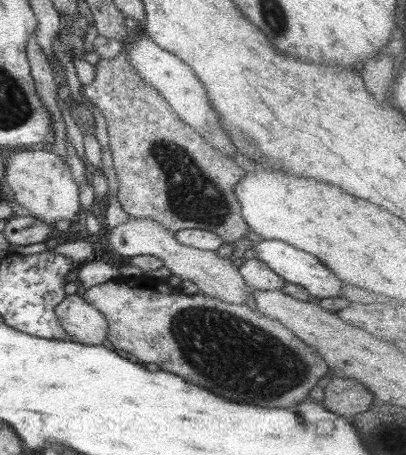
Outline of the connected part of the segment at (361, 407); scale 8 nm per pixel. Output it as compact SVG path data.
M331 376L323 388L323 399L320 404L329 412L351 417L365 412L371 406L373 394L361 383L351 378Z

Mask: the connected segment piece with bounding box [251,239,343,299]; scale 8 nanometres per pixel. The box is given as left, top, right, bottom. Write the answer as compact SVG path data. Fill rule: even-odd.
M262 239L252 243L251 249L255 252L254 258L262 262L271 272L280 276L284 281L291 282L291 284L299 284L305 291L309 292L311 298L341 297L339 289L343 285L342 282L331 270L325 268L325 265L321 264L318 258L311 256L311 254L275 239Z

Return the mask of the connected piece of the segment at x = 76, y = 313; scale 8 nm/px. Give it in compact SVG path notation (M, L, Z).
M81 294L65 295L53 308L57 323L69 339L74 342L93 346L103 344L108 334L105 317L85 302Z

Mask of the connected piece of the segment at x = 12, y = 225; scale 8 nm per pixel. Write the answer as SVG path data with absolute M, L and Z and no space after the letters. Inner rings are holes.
M23 215L7 219L2 233L11 246L29 246L51 238L52 228L31 215Z

